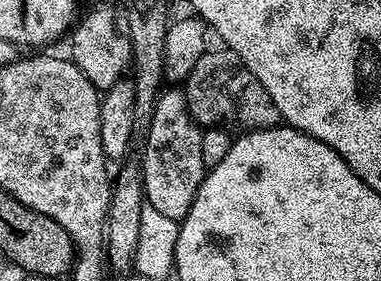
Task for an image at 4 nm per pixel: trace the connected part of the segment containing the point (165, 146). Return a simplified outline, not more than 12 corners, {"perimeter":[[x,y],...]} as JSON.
{"perimeter":[[181,89],[155,98],[145,201],[181,223],[206,177]]}

